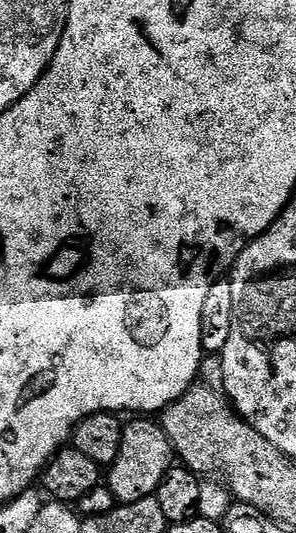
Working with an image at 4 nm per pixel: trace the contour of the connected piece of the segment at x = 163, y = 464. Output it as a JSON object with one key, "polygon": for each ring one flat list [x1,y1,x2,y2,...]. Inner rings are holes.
{"polygon":[[134,418,124,430,124,446,120,446,120,458,109,465,108,486,119,504,140,502,140,498,148,498,157,493,160,482,170,473,176,464,174,443,154,418]]}

